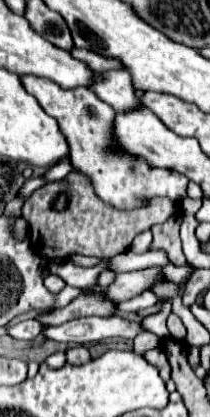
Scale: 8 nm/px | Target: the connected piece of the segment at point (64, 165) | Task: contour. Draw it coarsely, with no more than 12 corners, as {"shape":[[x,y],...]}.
{"shape":[[65,158],[49,168],[45,178],[49,182],[63,180],[73,172],[71,160]]}

